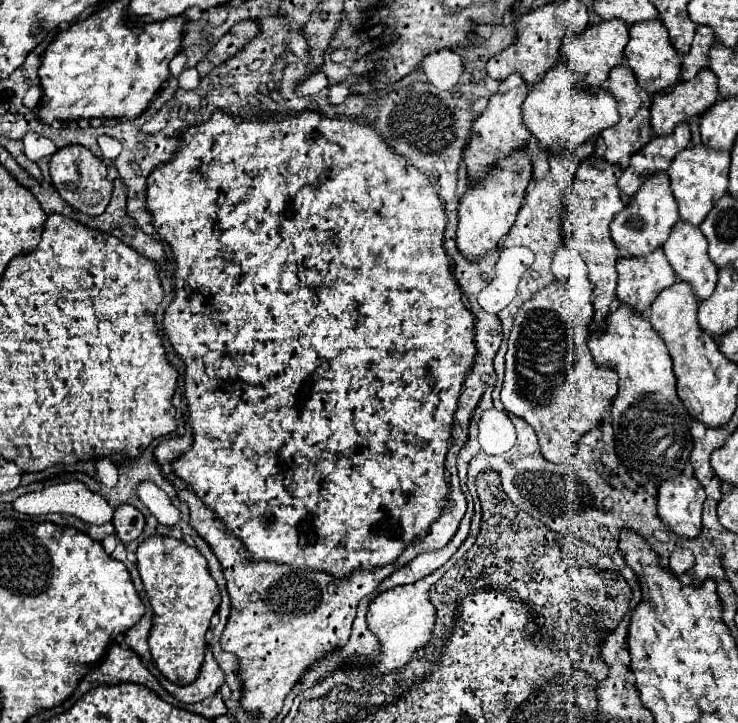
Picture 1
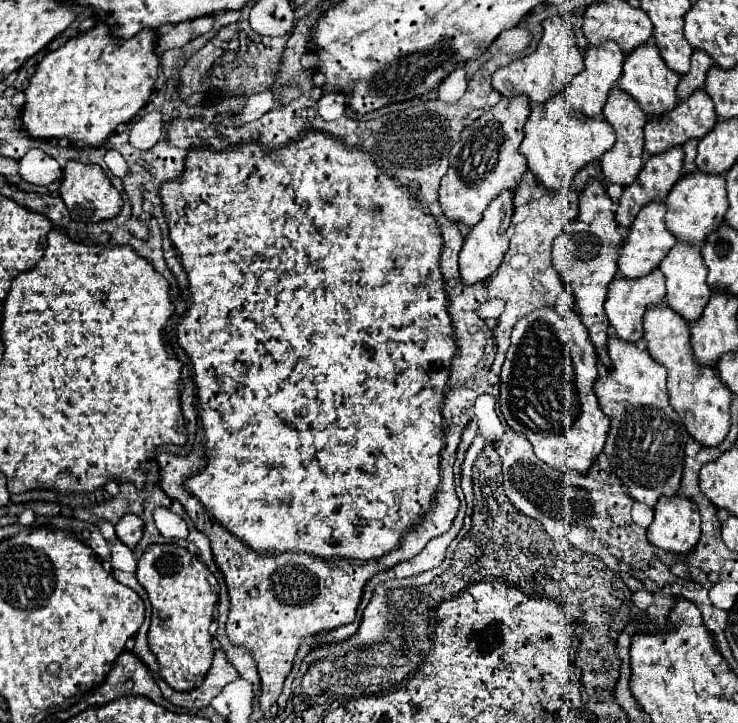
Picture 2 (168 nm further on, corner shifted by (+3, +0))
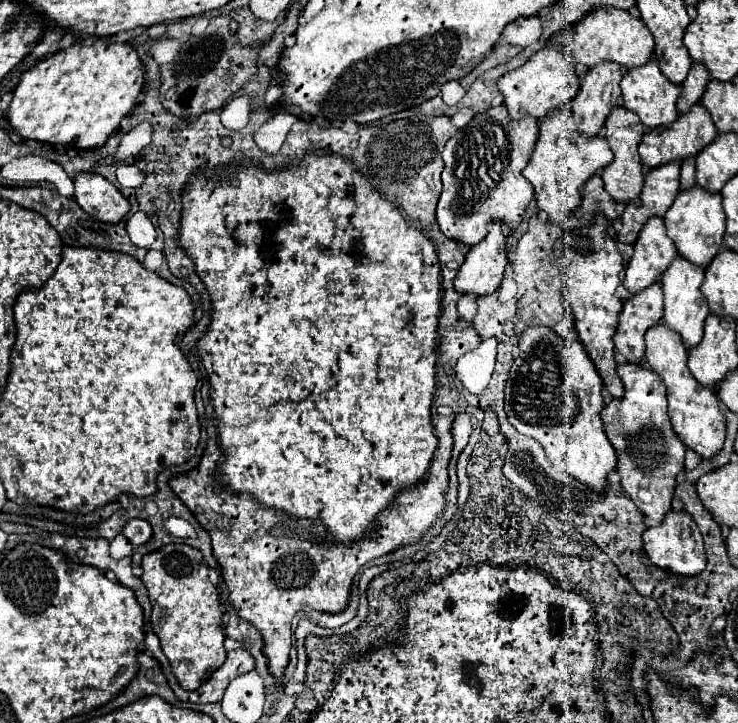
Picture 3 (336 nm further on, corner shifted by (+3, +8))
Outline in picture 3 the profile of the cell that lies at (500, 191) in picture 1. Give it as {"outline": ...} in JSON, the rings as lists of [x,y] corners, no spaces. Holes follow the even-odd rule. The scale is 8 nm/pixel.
{"outline":[[[496,221],[488,225],[488,235],[468,251],[466,261],[454,279],[454,289],[478,297],[492,295],[500,287],[506,265],[506,237],[502,225]]]}

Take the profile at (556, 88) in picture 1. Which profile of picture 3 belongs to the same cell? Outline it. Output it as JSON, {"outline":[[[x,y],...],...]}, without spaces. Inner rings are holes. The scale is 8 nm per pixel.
{"outline":[[[560,109],[560,113],[552,113],[548,121],[540,123],[538,145],[532,153],[528,167],[524,169],[524,177],[532,183],[536,205],[540,211],[548,213],[550,223],[562,223],[574,213],[582,203],[582,189],[586,181],[600,173],[614,159],[608,141],[604,137],[592,137],[592,141],[580,137],[572,125],[572,109]]]}

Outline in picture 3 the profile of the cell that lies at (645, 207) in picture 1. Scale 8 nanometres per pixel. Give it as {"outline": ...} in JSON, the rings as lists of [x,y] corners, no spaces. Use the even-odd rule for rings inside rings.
{"outline":[[[648,219],[634,245],[634,255],[626,267],[624,287],[630,291],[630,295],[636,295],[658,283],[676,255],[676,247],[668,239],[662,219]]]}

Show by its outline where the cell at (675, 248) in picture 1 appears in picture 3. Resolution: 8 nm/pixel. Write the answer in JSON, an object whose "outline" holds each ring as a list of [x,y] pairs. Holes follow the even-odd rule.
{"outline":[[[676,257],[668,271],[662,277],[662,291],[664,291],[664,325],[668,329],[676,331],[682,337],[682,343],[686,349],[696,347],[702,341],[704,335],[704,319],[708,317],[708,305],[704,301],[704,295],[700,291],[700,285],[704,283],[704,271],[682,257]]]}

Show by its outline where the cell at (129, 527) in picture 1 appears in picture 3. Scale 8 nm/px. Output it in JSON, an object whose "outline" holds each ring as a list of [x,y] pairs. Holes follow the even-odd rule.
{"outline":[[[144,519],[128,521],[128,525],[124,527],[124,537],[126,537],[134,547],[140,547],[140,545],[148,543],[148,539],[152,537],[152,527],[150,527]]]}

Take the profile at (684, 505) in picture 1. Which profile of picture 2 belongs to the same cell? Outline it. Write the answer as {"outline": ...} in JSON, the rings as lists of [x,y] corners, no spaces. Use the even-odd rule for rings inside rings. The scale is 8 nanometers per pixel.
{"outline":[[[660,497],[654,507],[654,521],[648,527],[648,539],[656,547],[674,553],[688,553],[700,537],[698,505],[688,497]]]}

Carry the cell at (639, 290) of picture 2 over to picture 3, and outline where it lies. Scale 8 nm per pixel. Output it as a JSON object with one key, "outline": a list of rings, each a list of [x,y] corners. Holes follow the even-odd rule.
{"outline":[[[658,283],[624,303],[624,309],[618,317],[620,323],[614,335],[614,347],[628,363],[638,365],[644,359],[644,333],[660,323],[662,297],[664,295]]]}

